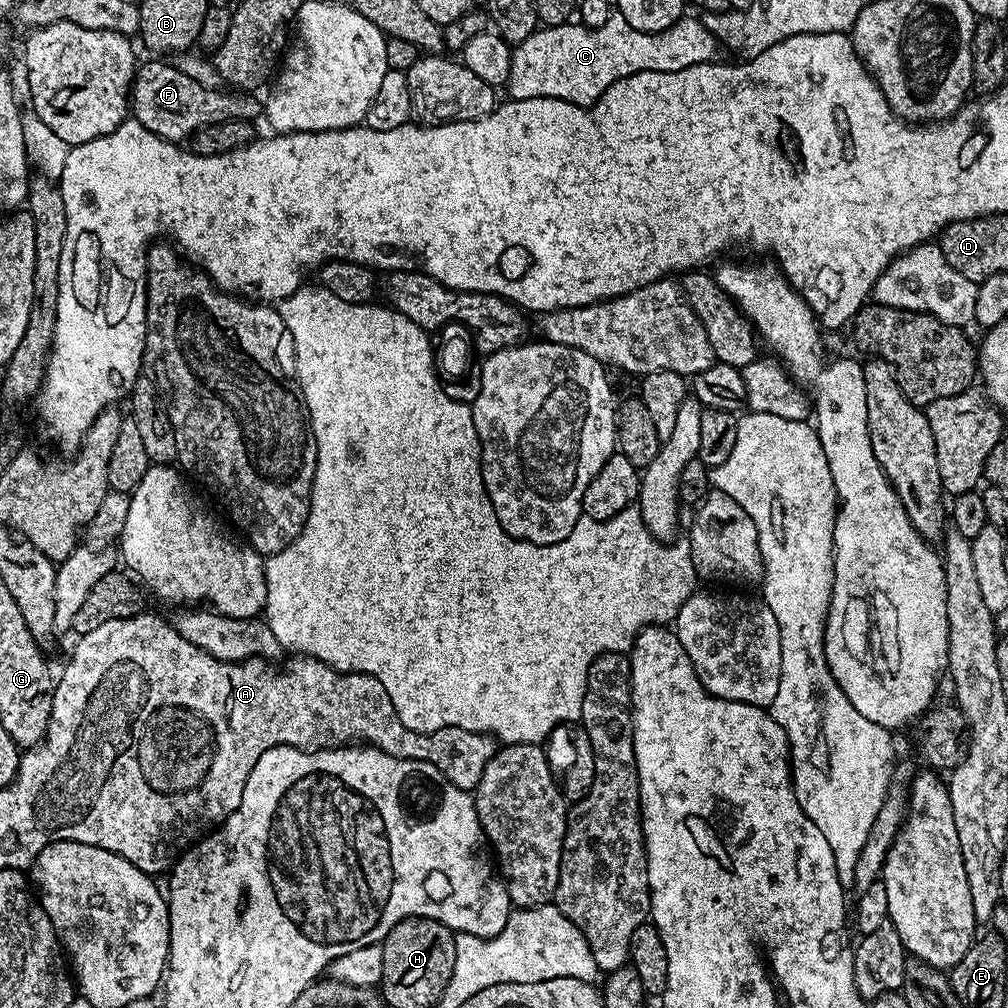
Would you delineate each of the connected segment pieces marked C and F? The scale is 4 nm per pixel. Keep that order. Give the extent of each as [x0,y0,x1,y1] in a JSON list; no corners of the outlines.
[[506,14,718,106],[130,58,262,142]]

